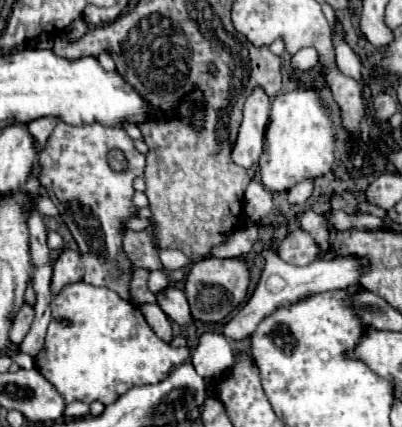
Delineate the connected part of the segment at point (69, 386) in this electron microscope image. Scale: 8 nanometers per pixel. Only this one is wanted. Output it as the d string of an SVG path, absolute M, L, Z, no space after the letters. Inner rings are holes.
M83 281L67 285L51 301L51 315L53 321L47 329L43 351L37 355L37 369L59 389L59 393L63 393L63 397L67 397L67 403L83 401L89 405L93 401L101 401L103 405L111 405L111 401L117 401L117 397L127 393L127 389L161 381L173 367L179 367L183 361L189 359L187 347L171 347L169 343L161 341L145 321L139 307L121 299L115 291L107 287L93 287ZM63 317L71 319L73 325L63 327Z

